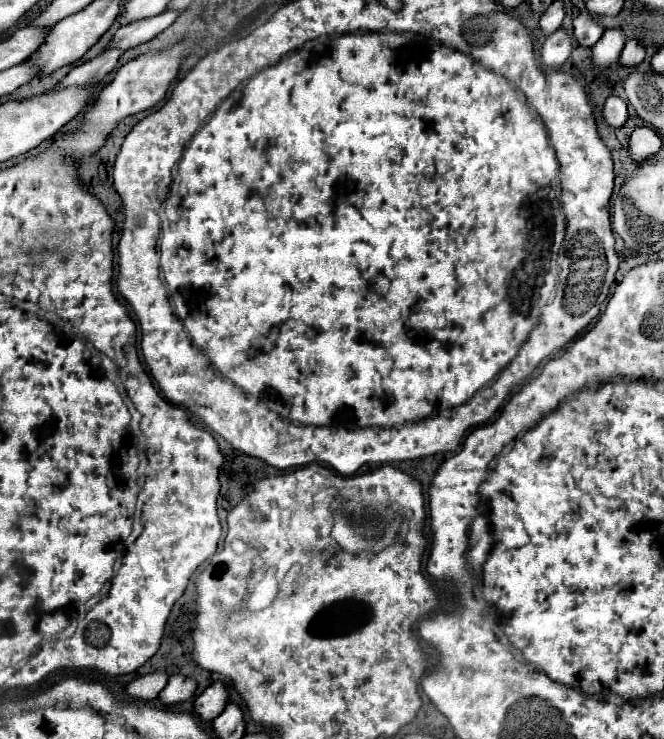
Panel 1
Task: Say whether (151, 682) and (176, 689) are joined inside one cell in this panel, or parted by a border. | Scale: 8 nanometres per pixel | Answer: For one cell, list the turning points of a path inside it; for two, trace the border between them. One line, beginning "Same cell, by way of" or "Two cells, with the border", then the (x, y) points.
Two cells, with the border (158, 698), (160, 691), (162, 691), (162, 689), (168, 684), (169, 674)

